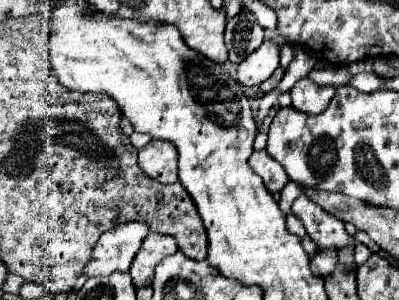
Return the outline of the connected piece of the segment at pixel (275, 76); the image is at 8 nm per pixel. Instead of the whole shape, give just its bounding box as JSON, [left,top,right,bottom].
[260,67,284,93]

